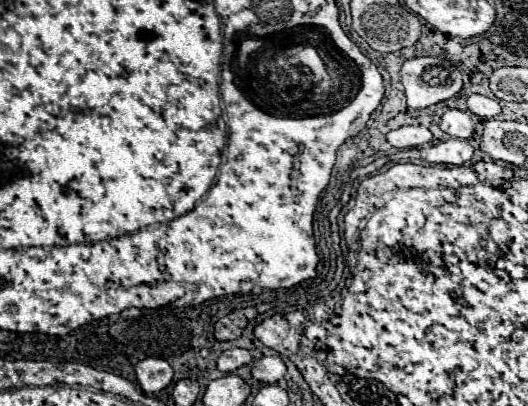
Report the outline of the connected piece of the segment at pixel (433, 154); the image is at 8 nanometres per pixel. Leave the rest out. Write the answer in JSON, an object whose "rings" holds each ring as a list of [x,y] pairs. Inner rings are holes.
{"rings":[[[449,139],[439,145],[425,145],[421,149],[409,149],[401,153],[403,159],[423,159],[427,163],[463,165],[473,157],[473,147],[465,139]]]}

